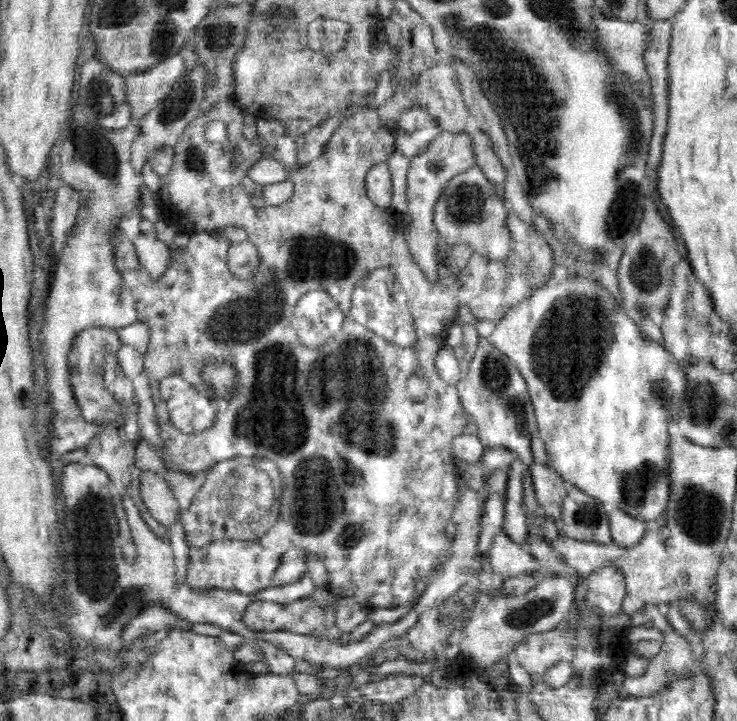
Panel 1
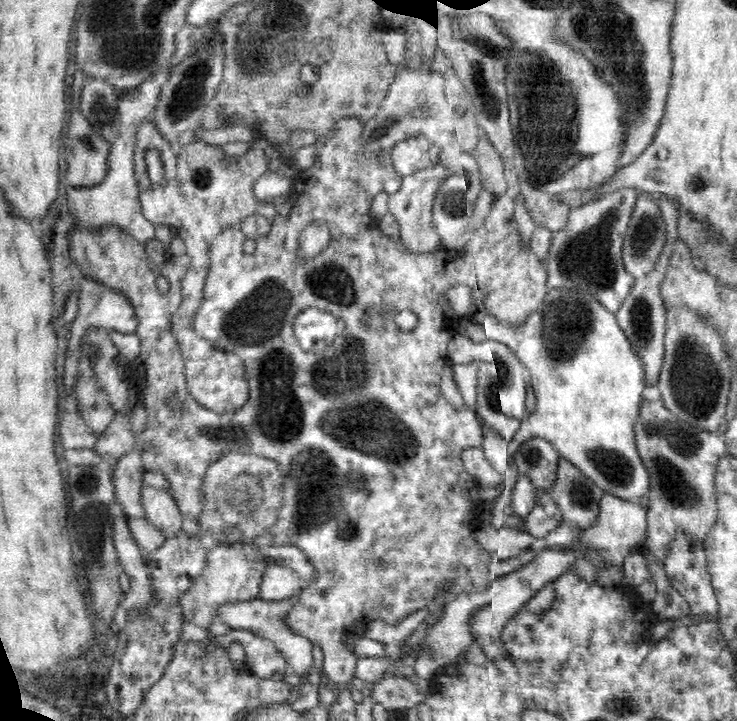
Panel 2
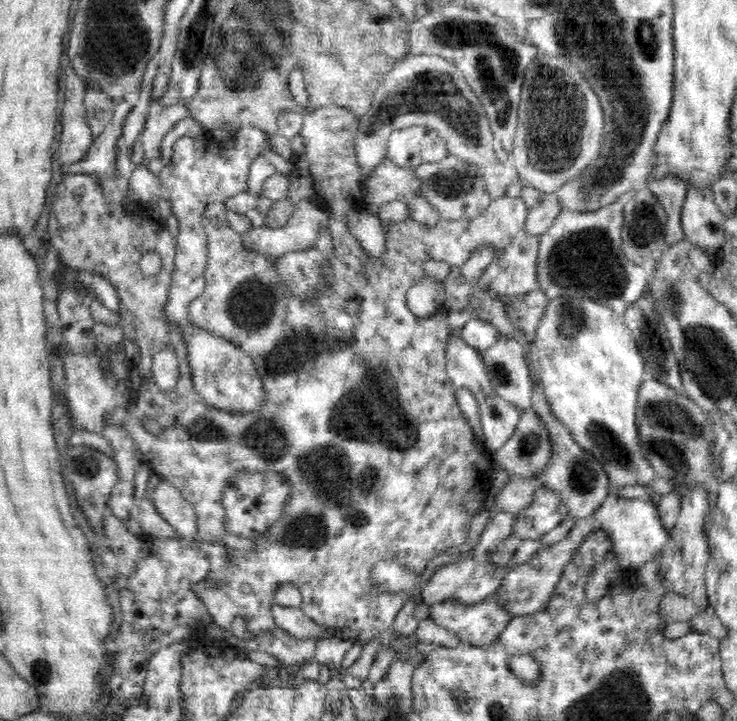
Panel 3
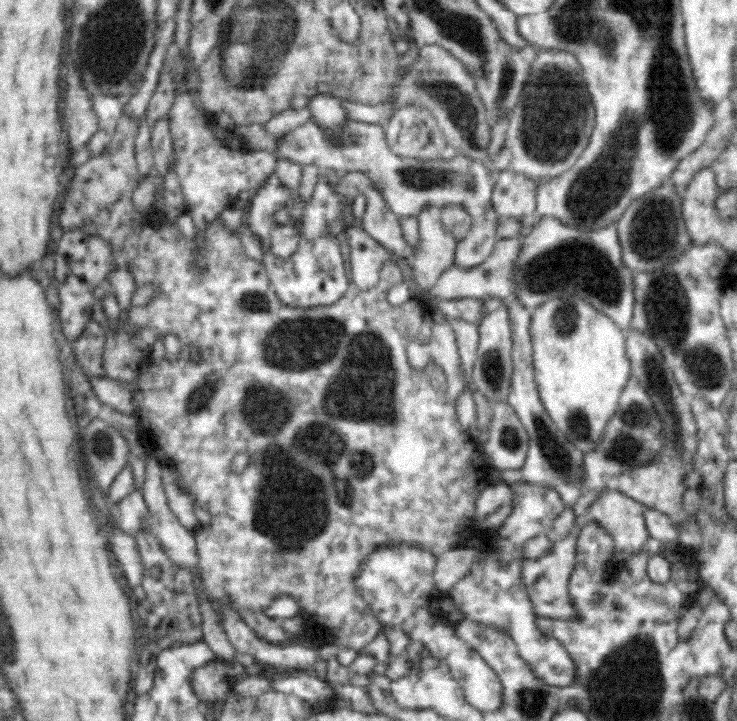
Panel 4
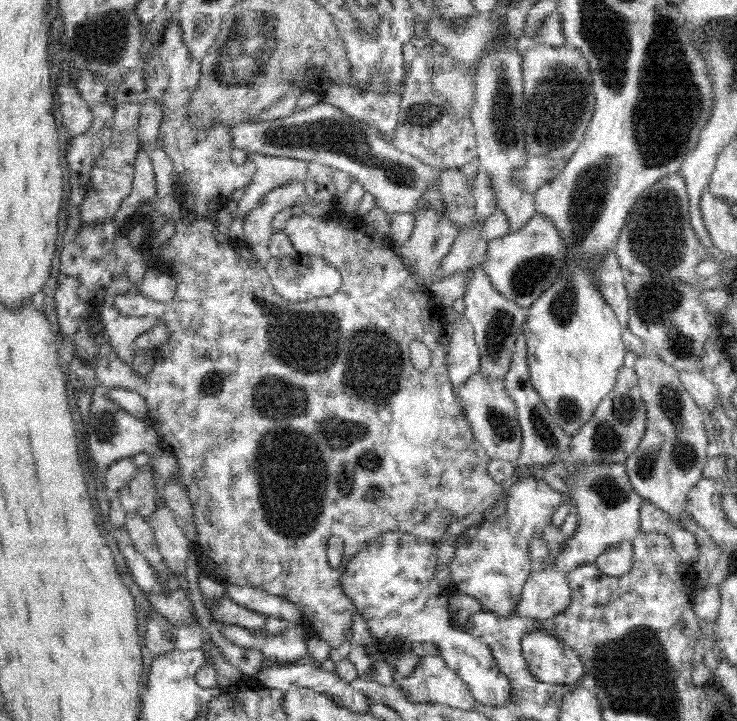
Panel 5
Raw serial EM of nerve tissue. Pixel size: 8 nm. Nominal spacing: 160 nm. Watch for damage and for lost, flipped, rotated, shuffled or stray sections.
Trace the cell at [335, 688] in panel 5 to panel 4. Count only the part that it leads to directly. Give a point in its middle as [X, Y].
[305, 685]

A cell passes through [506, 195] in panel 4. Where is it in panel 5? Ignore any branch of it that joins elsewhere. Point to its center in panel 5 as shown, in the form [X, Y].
[538, 171]

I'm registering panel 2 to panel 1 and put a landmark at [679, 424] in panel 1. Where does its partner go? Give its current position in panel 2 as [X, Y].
[670, 415]

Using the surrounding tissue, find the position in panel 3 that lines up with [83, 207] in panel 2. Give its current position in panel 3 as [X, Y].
[70, 193]

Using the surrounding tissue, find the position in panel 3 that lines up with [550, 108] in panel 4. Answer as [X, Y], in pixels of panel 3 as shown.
[552, 107]

